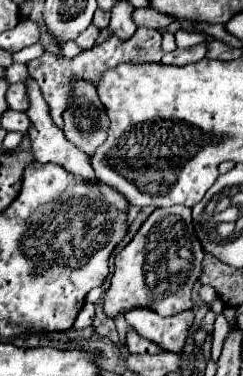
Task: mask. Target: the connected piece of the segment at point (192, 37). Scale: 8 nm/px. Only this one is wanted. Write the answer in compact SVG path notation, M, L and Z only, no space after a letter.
M182 29L175 34L175 40L178 48L189 48L199 43L206 43L207 36L200 32L189 32Z

